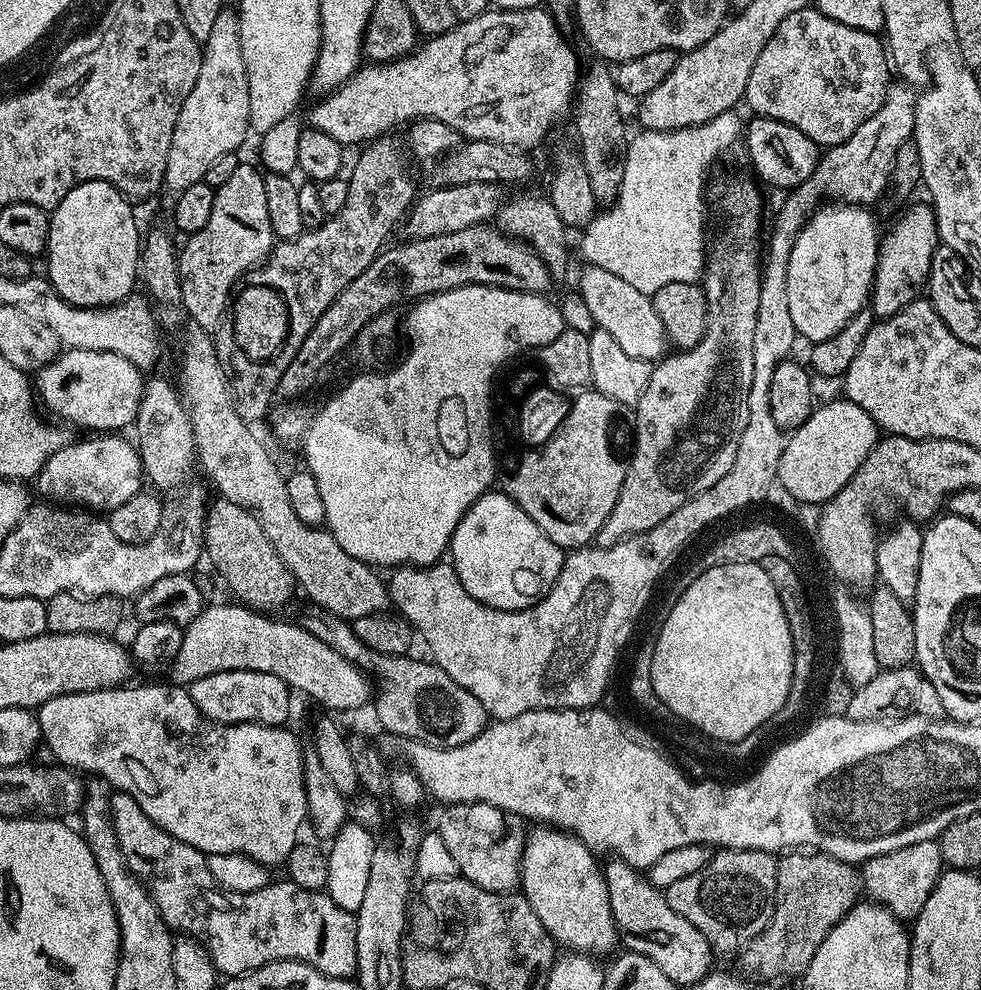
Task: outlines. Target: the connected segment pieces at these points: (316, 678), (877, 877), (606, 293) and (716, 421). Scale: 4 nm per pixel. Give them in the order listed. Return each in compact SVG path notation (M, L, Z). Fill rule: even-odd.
M239 602L232 604L212 604L204 606L191 622L184 628L182 648L170 665L171 679L181 686L193 684L198 678L206 678L206 674L218 674L230 670L254 670L262 674L274 674L274 678L282 678L289 689L305 692L312 700L325 704L328 708L337 708L344 712L347 708L360 708L371 701L374 696L374 684L357 664L352 664L336 648L326 646L314 634L310 634L299 622L287 624L284 620L272 620L271 615L261 614Z
M923 840L909 848L899 848L864 861L862 888L869 901L889 908L898 919L911 922L922 910L922 906L926 906L926 898L930 898L930 890L934 890L945 868L939 843L936 840Z
M595 266L585 269L580 276L579 299L592 316L593 325L606 330L606 334L610 334L610 338L614 338L614 342L626 350L626 354L649 362L659 361L669 351L670 341L664 335L662 320L658 318L652 297L642 294L642 290L634 290L630 282L622 282L622 278L610 274L608 270Z
M732 180L720 196L724 211L724 228L728 231L728 244L716 244L707 249L702 273L702 287L706 298L706 330L698 346L667 355L653 367L650 382L642 398L634 406L636 412L636 449L632 464L625 471L622 490L610 518L596 531L595 543L609 548L627 536L637 536L658 526L678 506L690 502L698 494L710 490L734 466L742 430L750 418L750 382L754 382L754 330L758 326L758 294L762 275L762 240L760 242L760 215L764 200L748 180Z

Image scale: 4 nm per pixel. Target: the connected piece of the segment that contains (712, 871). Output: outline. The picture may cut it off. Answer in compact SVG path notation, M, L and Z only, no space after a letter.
M729 848L713 855L698 874L681 878L666 889L670 906L690 926L698 926L710 942L713 953L739 953L757 936L766 930L776 909L776 866L778 860L773 853L758 850Z

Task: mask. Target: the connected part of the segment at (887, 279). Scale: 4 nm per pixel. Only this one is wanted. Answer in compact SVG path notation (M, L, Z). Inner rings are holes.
M924 203L912 210L905 209L898 219L890 232L881 237L876 259L873 290L868 304L877 319L892 317L921 295L932 269L933 254L940 246L936 216L931 205Z

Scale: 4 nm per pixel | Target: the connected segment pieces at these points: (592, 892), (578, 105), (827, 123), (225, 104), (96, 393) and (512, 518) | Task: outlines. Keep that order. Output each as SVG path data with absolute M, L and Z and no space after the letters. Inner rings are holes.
M536 826L527 833L524 841L524 851L520 858L520 883L522 895L534 906L534 914L546 926L557 945L574 952L586 952L597 958L603 957L603 952L611 950L618 944L618 933L614 914L610 908L610 894L606 886L604 869L597 853L591 852L577 836L561 832L551 826Z
M604 62L595 63L589 68L587 65L576 89L574 120L576 116L576 132L580 135L578 151L586 166L586 175L590 178L596 203L611 206L616 203L624 177L626 135L624 136L624 120L620 117L622 93L617 88L615 75L610 70L608 73L609 65Z
M809 6L787 16L778 26L778 30L774 30L770 42L766 42L762 54L758 54L758 62L754 62L754 70L750 70L750 82L746 82L744 100L753 108L753 113L756 116L765 116L771 120L786 122L790 126L802 130L802 134L806 134L806 138L810 138L815 144L821 146L841 144L846 142L846 138L850 138L850 134L854 134L854 130L858 130L858 126L862 126L862 122L866 122L866 118L870 118L870 114L876 113L878 106L882 106L882 102L886 102L890 83L888 68L890 72L890 57L886 51L886 44L877 33L867 32L854 26L842 26L842 22L834 22L834 18L826 18L826 14Z
M221 10L218 18L210 29L210 38L202 42L202 70L198 70L198 82L194 82L194 90L182 102L182 110L178 114L178 122L174 126L174 138L170 138L170 154L166 158L163 191L169 192L169 197L175 198L186 190L186 186L194 186L194 182L203 180L206 170L222 154L239 153L244 139L250 136L250 86L246 78L246 62L242 62L240 46L240 31L238 30L238 15L235 11Z
M69 348L35 373L34 392L39 403L57 416L53 416L57 421L93 428L91 431L96 434L112 434L135 421L145 383L140 365L122 358L122 354Z
M489 490L472 503L462 514L452 535L450 563L458 574L466 594L473 596L488 608L517 612L544 599L544 595L557 584L558 574L564 570L565 549L559 548L547 534L523 512L503 490Z

